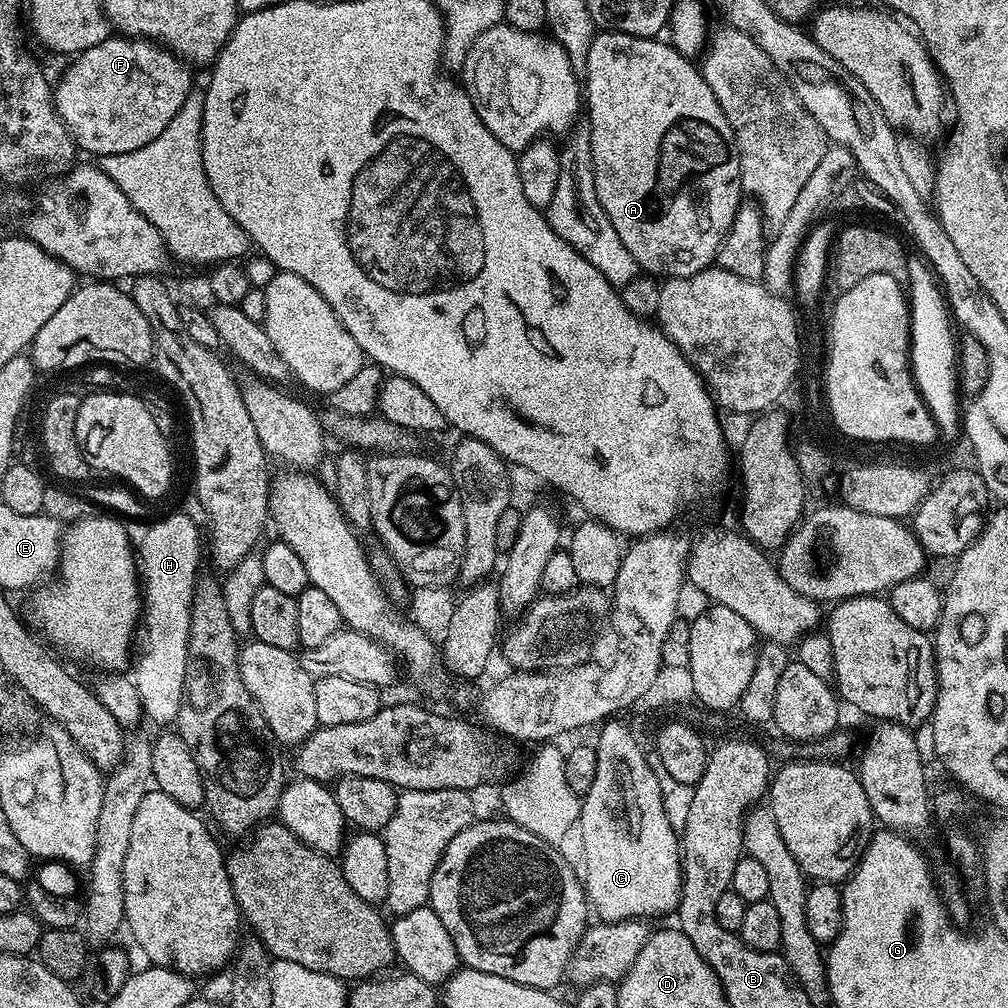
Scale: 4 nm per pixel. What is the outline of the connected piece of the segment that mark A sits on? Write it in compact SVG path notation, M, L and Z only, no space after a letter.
M597 31L590 43L589 56L582 69L582 88L586 93L586 127L590 134L592 147L592 165L594 166L594 190L598 190L598 202L602 202L602 210L606 210L606 218L618 230L618 238L622 238L622 246L630 250L637 265L645 273L656 278L671 278L674 276L689 276L698 274L703 268L713 267L716 251L722 246L726 234L736 217L742 203L740 185L739 154L736 152L734 134L730 122L726 120L722 108L718 104L714 91L710 90L701 69L689 57L684 56L671 43L660 38L646 36L631 36L621 32Z

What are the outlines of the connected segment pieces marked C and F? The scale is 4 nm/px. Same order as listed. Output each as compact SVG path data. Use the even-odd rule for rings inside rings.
M610 718L599 727L598 740L594 742L596 757L598 758L597 773L594 774L593 785L581 799L580 804L580 838L582 840L582 854L584 856L584 872L582 868L582 882L585 886L585 895L589 903L602 922L620 922L631 919L645 919L648 916L658 914L673 913L680 904L681 882L683 880L683 868L680 858L680 836L677 829L670 826L668 812L665 810L664 799L662 798L661 788L658 786L658 778L651 770L645 749L642 750L635 734L631 728L620 718Z
M116 34L107 40L98 42L98 46L90 46L90 50L79 53L73 60L76 61L69 66L68 72L61 74L60 81L55 81L52 100L56 104L56 113L62 118L62 122L72 136L77 149L81 153L89 152L93 158L126 154L130 150L138 150L142 146L146 146L146 142L154 142L154 138L158 138L158 134L162 134L162 130L166 130L166 126L170 126L170 118L174 118L174 114L178 114L178 110L182 110L182 102L186 102L186 98L194 91L194 84L192 84L193 69L181 60L176 53L169 52L159 43L143 38L125 38L123 35Z

